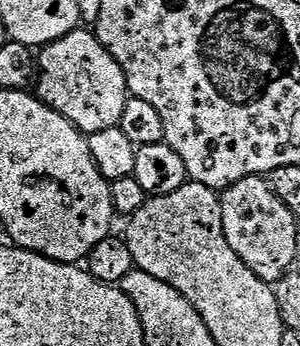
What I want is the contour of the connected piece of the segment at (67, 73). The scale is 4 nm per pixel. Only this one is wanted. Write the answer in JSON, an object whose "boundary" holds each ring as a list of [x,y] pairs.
{"boundary":[[[80,27],[59,41],[42,46],[37,57],[41,72],[37,77],[37,96],[51,108],[69,118],[84,134],[92,135],[118,126],[129,100],[127,76],[111,52],[94,32]]]}

